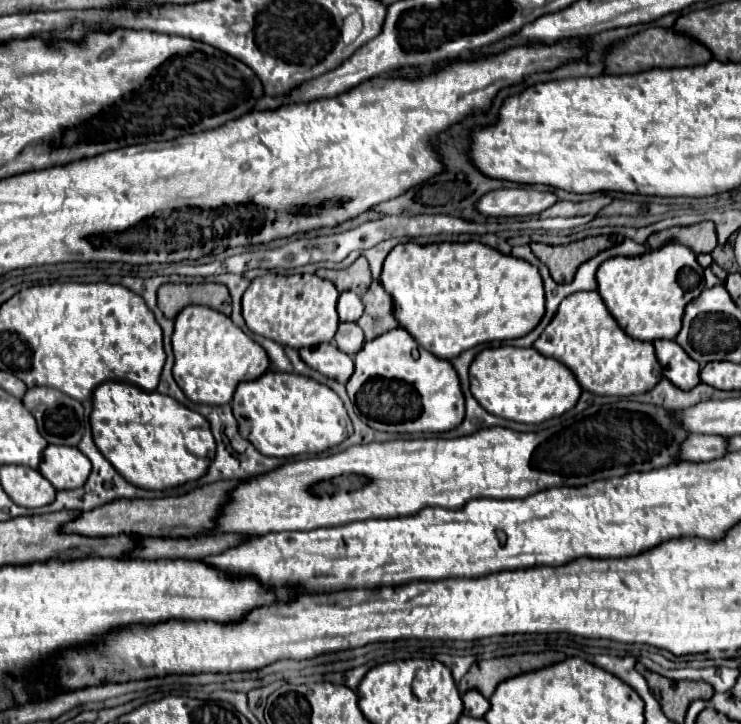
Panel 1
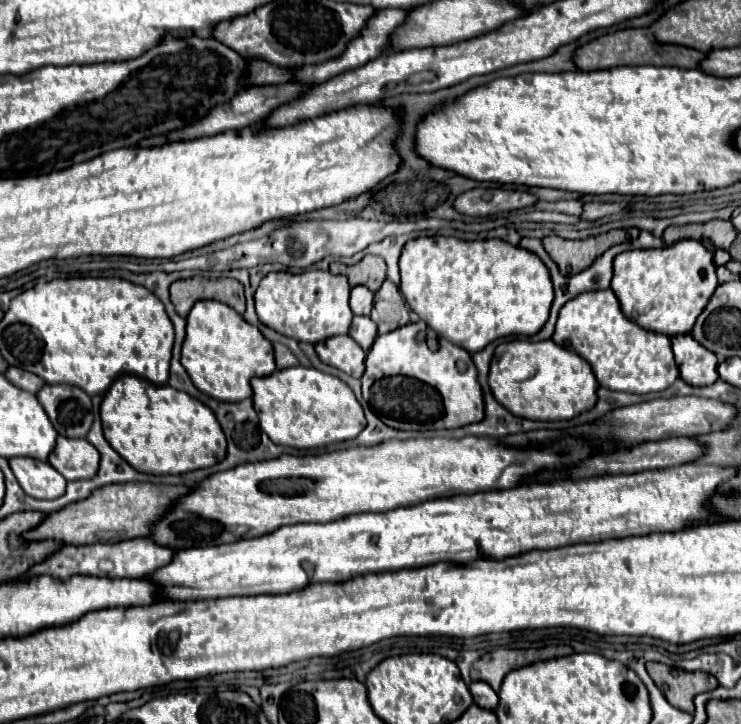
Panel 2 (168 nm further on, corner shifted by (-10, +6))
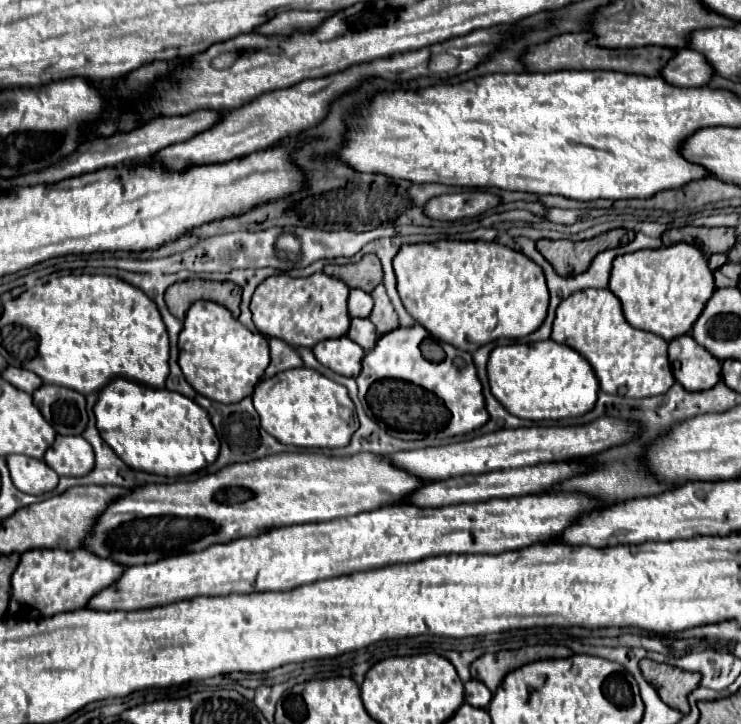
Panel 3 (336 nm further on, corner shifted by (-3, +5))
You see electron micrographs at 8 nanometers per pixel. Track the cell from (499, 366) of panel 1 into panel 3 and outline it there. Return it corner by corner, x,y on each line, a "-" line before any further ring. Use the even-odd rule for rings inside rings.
551,339
495,347
487,363
487,377
491,393
497,397
497,401
511,415
529,421
559,421
567,417
581,417
595,407
599,391
597,377
587,359
571,347
559,345
-
509,367
527,367
527,375

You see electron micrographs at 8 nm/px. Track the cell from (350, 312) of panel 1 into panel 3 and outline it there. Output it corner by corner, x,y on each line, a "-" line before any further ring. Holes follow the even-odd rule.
361,289
349,291
349,315
351,317
369,317
371,309
373,309
373,299
369,293

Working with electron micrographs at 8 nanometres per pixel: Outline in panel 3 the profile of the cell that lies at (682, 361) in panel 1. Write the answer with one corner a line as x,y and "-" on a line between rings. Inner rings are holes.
691,335
669,341
669,363
675,379
687,391
705,391
721,379
719,361
697,345

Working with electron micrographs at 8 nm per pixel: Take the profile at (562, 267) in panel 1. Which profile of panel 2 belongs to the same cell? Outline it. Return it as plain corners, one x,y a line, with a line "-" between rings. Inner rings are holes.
610,230
606,234
586,238
586,240
564,240
558,236
548,236
542,242
544,242
544,250
558,264
560,272
564,276
572,276
588,268
608,248
624,240
626,240
624,230

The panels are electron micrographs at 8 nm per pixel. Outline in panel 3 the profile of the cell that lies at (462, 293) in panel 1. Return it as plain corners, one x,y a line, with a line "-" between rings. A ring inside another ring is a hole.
440,240
403,245
393,269
399,297
411,317
429,333
469,353
499,337
529,335
547,315
549,291
543,269
501,243

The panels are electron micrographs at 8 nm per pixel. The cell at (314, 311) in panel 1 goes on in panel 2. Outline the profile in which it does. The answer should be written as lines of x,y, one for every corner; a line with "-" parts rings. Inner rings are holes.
310,270
302,274
270,272
262,278
256,290
256,314
268,328
298,342
316,344
324,338
348,332
354,318
348,306
348,298
350,286
348,278
344,276
334,276
324,270

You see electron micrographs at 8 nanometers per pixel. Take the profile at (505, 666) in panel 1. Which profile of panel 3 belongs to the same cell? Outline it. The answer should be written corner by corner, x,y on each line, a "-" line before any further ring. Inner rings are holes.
537,645
537,647
523,647
517,651
503,651
499,655
487,653
471,663
471,679
483,681
491,691
497,689
505,673
537,659
549,657
571,657
573,651
563,645

